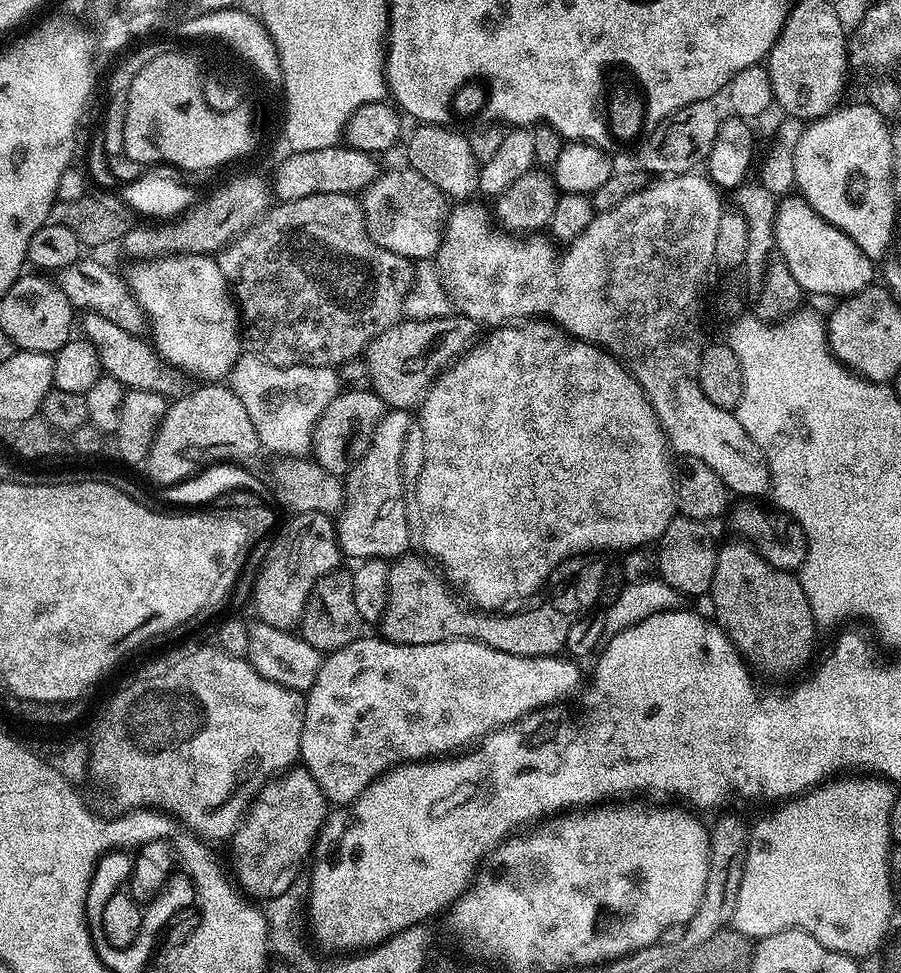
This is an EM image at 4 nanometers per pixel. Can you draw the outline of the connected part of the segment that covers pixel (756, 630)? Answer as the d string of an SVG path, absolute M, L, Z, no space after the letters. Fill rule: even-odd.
M735 543L728 544L725 548L723 545L716 553L714 582L710 593L712 608L716 611L715 623L724 629L724 633L732 639L733 649L755 671L757 668L768 676L788 676L807 666L808 659L812 656L812 647L816 644L818 625L810 610L810 602L802 590L799 575L770 566L770 562L766 562L751 544Z

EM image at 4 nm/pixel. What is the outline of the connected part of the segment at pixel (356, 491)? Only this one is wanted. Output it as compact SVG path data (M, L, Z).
M404 410L385 411L383 418L372 435L372 444L362 454L362 458L352 467L344 482L344 504L335 517L336 540L345 557L353 556L353 561L388 560L399 558L409 551L408 512L404 509L404 480L400 477L400 459L404 456L404 439L408 436L408 416Z

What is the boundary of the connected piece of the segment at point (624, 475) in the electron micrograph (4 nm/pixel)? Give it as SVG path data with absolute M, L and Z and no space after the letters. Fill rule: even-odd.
M533 318L523 322L512 322L507 326L493 327L489 332L492 333L490 333L484 341L481 339L479 342L473 343L472 347L469 348L463 356L449 364L448 367L432 381L431 388L424 393L418 405L418 413L420 412L420 432L424 435L424 465L421 466L420 477L416 480L416 512L420 515L420 540L424 543L425 550L433 556L431 559L438 565L443 579L447 581L453 589L459 590L459 588L461 588L461 590L476 603L473 605L475 605L477 609L483 610L488 614L496 614L502 609L505 609L502 607L506 604L510 604L514 600L524 600L527 596L534 595L535 592L547 582L548 575L550 575L563 560L568 560L571 556L578 555L579 552L617 552L617 554L620 554L625 550L643 548L651 545L651 540L652 543L659 541L661 534L666 530L666 526L672 521L672 517L677 515L678 509L676 506L676 476L674 475L674 464L672 468L671 458L673 459L673 457L670 455L668 437L665 436L662 426L654 414L654 406L650 406L650 402L646 398L642 386L631 376L627 368L625 368L616 357L604 351L603 348L597 348L595 344L587 344L585 340L577 340L569 336L563 328L560 328L547 318Z

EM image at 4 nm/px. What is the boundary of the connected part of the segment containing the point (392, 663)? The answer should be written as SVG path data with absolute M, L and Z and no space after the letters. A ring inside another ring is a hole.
M376 634L373 636L361 635L359 640L342 646L336 652L327 653L320 661L318 674L304 696L300 760L303 767L307 768L309 774L314 778L314 782L318 782L318 786L324 791L325 800L336 806L347 806L353 800L357 800L383 772L395 765L410 764L417 760L429 758L444 758L449 754L459 753L461 750L467 749L473 742L483 740L495 728L504 728L507 724L521 720L522 717L536 712L539 708L546 708L567 701L567 696L572 691L575 693L581 687L580 672L571 663L575 664L571 659L561 658L559 655L519 656L518 654L506 654L502 650L494 650L482 642L474 642L473 640L447 640L446 642L430 642L429 644L395 644Z

